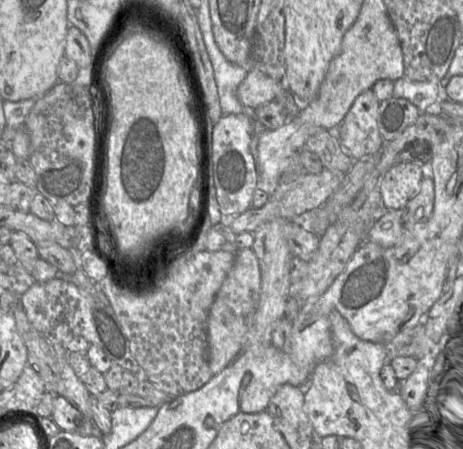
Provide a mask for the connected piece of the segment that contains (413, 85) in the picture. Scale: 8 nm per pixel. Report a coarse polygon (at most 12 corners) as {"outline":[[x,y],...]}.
{"outline":[[394,81],[393,96],[421,113],[436,101],[440,82]]}

